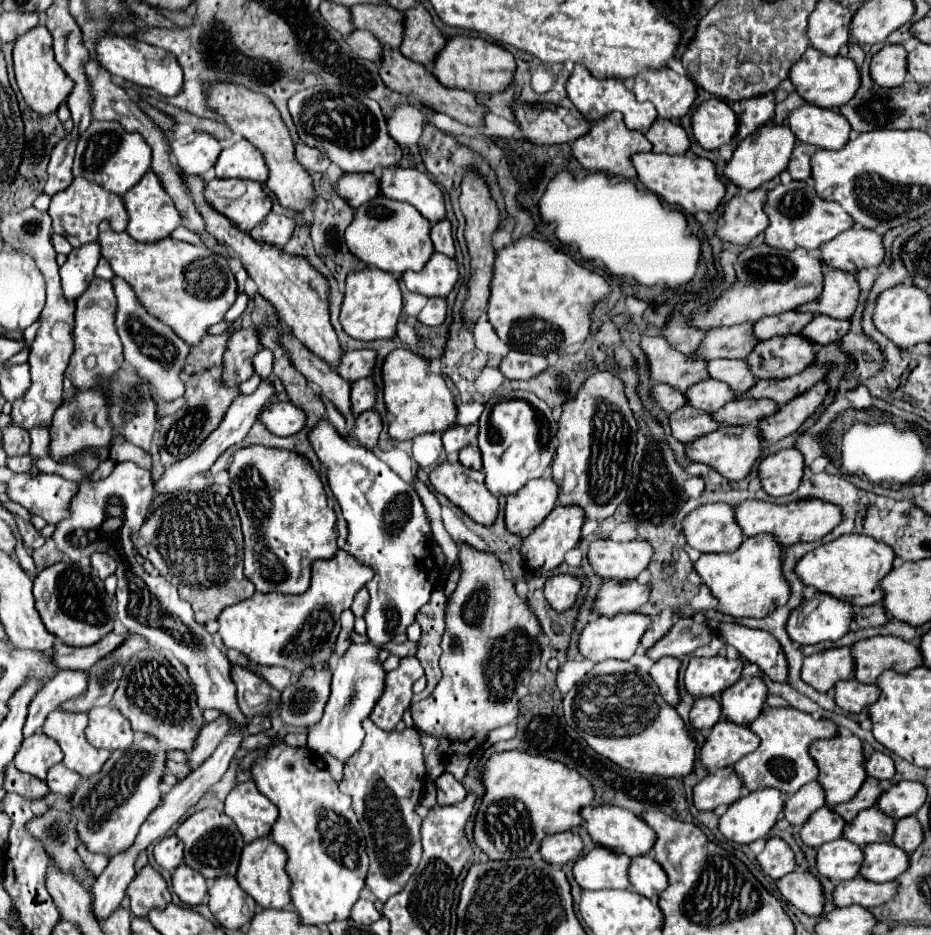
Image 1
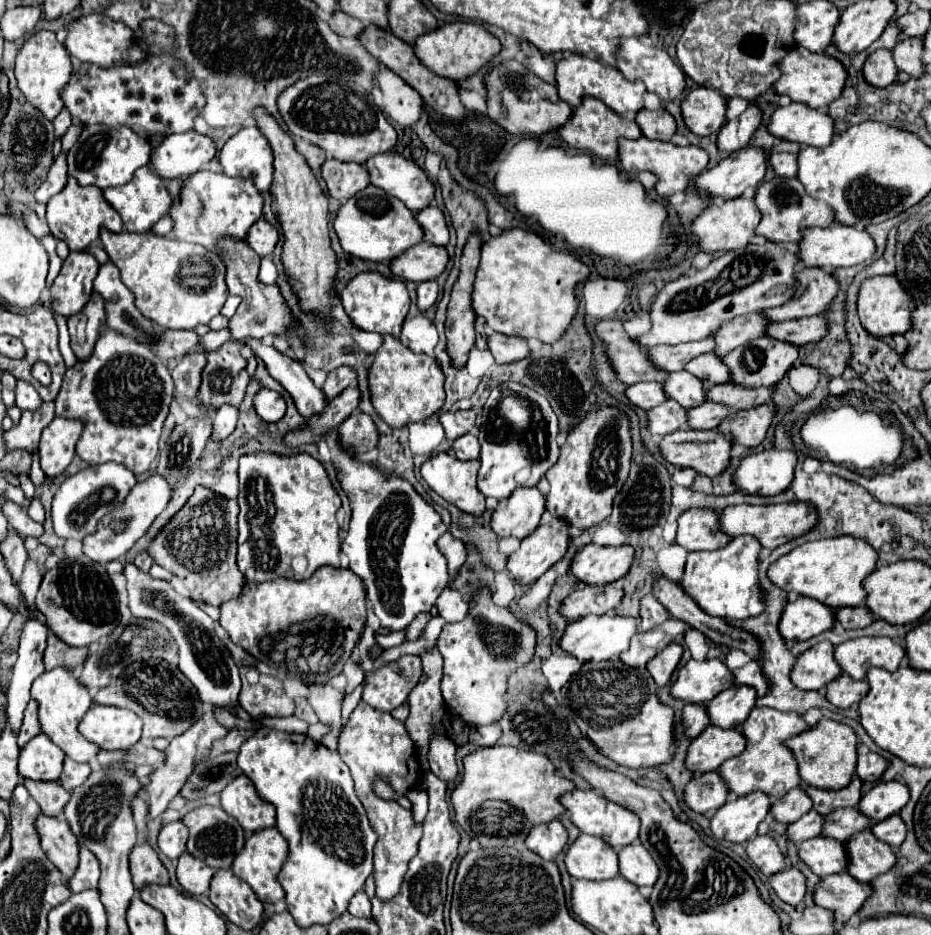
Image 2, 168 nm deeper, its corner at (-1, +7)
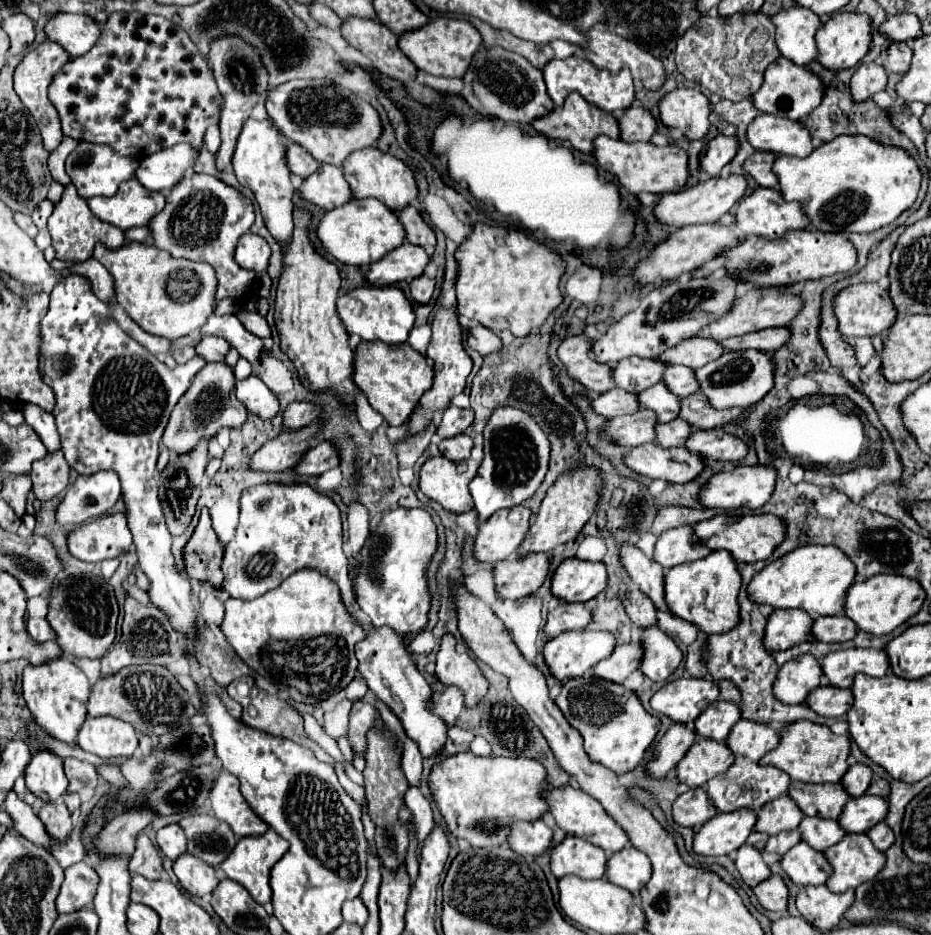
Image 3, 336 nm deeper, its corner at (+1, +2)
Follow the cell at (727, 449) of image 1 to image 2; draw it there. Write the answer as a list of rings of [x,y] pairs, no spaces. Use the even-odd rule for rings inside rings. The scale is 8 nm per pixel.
[[[678,429],[658,443],[664,461],[676,467],[690,467],[700,475],[716,477],[730,463],[732,441],[716,431]]]

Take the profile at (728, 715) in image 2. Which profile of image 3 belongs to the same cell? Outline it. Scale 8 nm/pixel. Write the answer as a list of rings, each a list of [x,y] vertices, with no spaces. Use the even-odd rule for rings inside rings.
[[[720,700],[712,702],[712,706],[708,706],[708,710],[700,714],[700,718],[696,718],[694,730],[704,738],[724,742],[738,720],[740,720],[740,708],[734,702]]]

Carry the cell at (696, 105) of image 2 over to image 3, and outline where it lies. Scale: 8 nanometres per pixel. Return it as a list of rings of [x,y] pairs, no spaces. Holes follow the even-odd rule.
[[[678,88],[660,102],[662,122],[678,128],[690,140],[704,138],[710,132],[710,114],[710,100],[698,88]]]

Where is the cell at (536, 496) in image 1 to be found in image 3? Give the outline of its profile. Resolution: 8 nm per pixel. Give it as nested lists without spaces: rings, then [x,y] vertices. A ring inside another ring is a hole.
[[[514,506],[512,510],[498,510],[492,514],[478,530],[474,556],[490,564],[512,558],[530,528],[530,516],[532,510],[528,506]]]

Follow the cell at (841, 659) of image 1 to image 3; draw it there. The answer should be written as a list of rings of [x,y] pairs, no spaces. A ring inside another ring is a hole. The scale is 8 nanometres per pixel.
[[[800,654],[786,662],[776,678],[774,694],[784,704],[802,704],[808,694],[820,686],[822,666],[812,654]]]

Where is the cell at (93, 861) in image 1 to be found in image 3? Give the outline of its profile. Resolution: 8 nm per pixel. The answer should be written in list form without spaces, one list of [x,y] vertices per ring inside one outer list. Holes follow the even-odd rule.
[[[86,862],[68,866],[64,870],[62,890],[56,900],[58,912],[64,914],[64,912],[92,904],[92,898],[96,894],[96,882],[98,882],[96,872]]]

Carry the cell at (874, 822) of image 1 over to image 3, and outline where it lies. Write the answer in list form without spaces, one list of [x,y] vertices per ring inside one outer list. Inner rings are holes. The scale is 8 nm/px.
[[[802,818],[800,822],[800,832],[802,840],[808,842],[812,848],[824,852],[832,844],[836,844],[844,836],[844,828],[840,826],[838,820],[828,820],[828,818]]]

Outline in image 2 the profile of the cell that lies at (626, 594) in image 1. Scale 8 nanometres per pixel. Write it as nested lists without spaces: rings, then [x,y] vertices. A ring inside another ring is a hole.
[[[606,585],[606,587],[580,587],[574,593],[570,593],[562,607],[560,607],[560,615],[568,621],[576,621],[582,619],[586,615],[604,615],[610,613],[612,609],[618,607],[618,601],[622,599],[622,589],[614,587],[614,585]]]

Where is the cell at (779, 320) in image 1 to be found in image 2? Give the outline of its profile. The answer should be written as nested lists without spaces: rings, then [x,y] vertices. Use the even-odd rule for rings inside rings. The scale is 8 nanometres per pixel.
[[[752,313],[752,315],[742,315],[742,317],[734,317],[732,321],[722,323],[714,333],[712,339],[716,343],[714,353],[718,357],[724,357],[726,353],[730,353],[732,349],[736,349],[738,345],[746,345],[746,341],[752,341],[762,333],[764,325],[768,325],[768,321],[760,315],[760,313]]]

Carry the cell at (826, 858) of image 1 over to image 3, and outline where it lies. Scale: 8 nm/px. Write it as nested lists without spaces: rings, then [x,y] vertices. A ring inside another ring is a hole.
[[[800,842],[792,850],[788,850],[782,856],[780,864],[788,878],[798,886],[824,884],[828,880],[828,874],[832,872],[832,866],[828,858],[824,858],[824,852],[812,850],[812,846],[808,846],[806,842]]]

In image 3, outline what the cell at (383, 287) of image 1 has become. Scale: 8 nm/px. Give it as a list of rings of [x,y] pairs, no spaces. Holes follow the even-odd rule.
[[[362,286],[338,298],[338,316],[342,318],[348,334],[358,334],[362,340],[382,340],[388,344],[406,342],[414,324],[414,310],[404,292],[396,286]]]

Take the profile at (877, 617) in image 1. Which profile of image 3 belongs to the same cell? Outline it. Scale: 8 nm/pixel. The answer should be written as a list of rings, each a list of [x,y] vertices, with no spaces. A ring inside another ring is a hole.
[[[848,616],[818,618],[812,626],[812,636],[820,642],[846,642],[856,636],[856,624]]]

